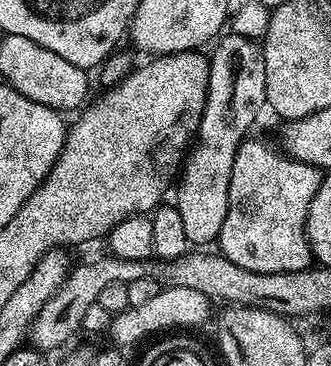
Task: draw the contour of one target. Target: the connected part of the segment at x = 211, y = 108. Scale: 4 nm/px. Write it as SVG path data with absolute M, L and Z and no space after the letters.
M231 31L225 32L215 45L216 50L210 53L208 62L206 107L174 189L174 204L178 215L182 215L186 239L196 247L211 246L208 244L219 238L230 203L230 171L234 171L234 155L249 136L248 128L255 123L256 112L266 105L263 48L250 38Z

